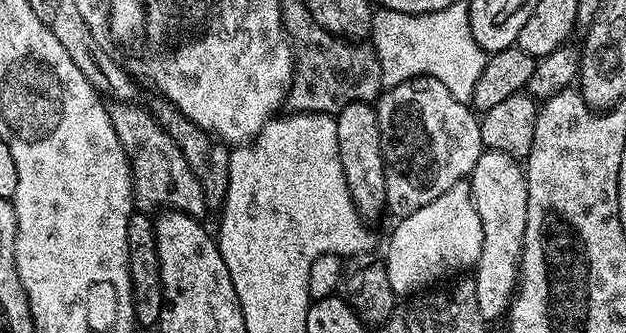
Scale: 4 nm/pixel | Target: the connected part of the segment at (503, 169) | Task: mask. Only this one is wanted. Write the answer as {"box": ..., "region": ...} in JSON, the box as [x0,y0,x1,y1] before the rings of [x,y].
{"box":[469,150,527,251],"region":[[[484,150],[469,176],[471,204],[477,209],[481,229],[487,237],[487,251],[523,250],[525,221],[527,220],[527,177],[520,160],[509,153]]]}

